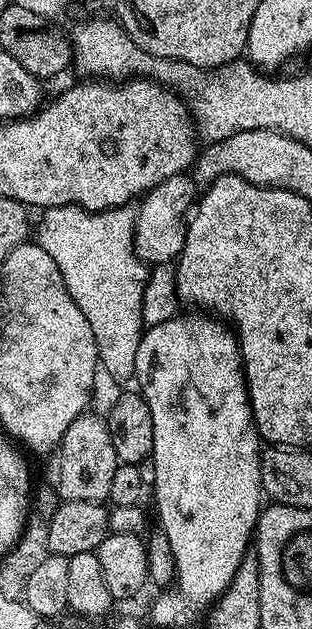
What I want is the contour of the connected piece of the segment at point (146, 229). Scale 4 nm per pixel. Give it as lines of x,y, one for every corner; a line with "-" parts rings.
190,175
174,176
142,197
135,212
135,254
148,266
178,261
187,237
189,213
197,200
197,185

